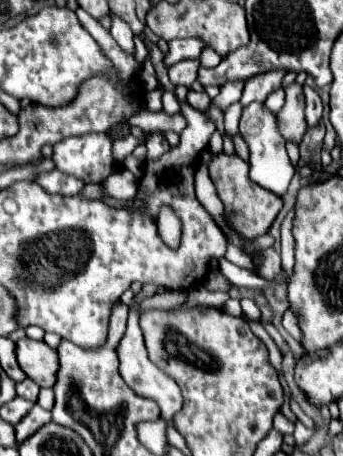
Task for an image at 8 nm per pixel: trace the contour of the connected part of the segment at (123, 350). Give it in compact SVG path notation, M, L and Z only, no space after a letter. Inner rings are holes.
M147 283L147 285L143 285L141 293L135 295L133 303L129 305L127 331L125 331L125 335L121 337L121 341L119 341L117 355L119 355L119 373L121 373L121 377L125 379L125 383L127 383L135 393L139 393L139 395L143 395L143 397L149 397L149 399L155 399L157 405L159 405L159 409L161 409L161 417L165 417L165 419L169 421L169 419L173 419L173 415L181 409L183 397L181 397L179 385L177 385L165 371L161 371L157 365L153 365L153 363L149 361L147 349L145 349L145 345L143 345L143 335L141 335L141 329L139 329L139 305L141 305L141 301L143 301L145 297L153 297L159 289L161 289L161 285L157 285L157 283L153 283L153 285Z

